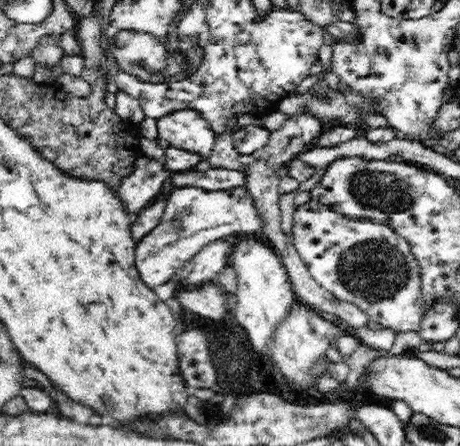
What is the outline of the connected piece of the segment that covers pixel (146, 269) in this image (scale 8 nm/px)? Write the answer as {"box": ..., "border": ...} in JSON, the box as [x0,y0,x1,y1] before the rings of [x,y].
{"box":[135,186,264,288],"border":[[[195,186],[180,187],[166,197],[166,203],[159,225],[137,241],[135,248],[136,270],[150,288],[172,281],[183,264],[192,260],[207,244],[225,239],[230,234],[259,235],[264,226],[253,196],[246,187],[213,191]]]}

